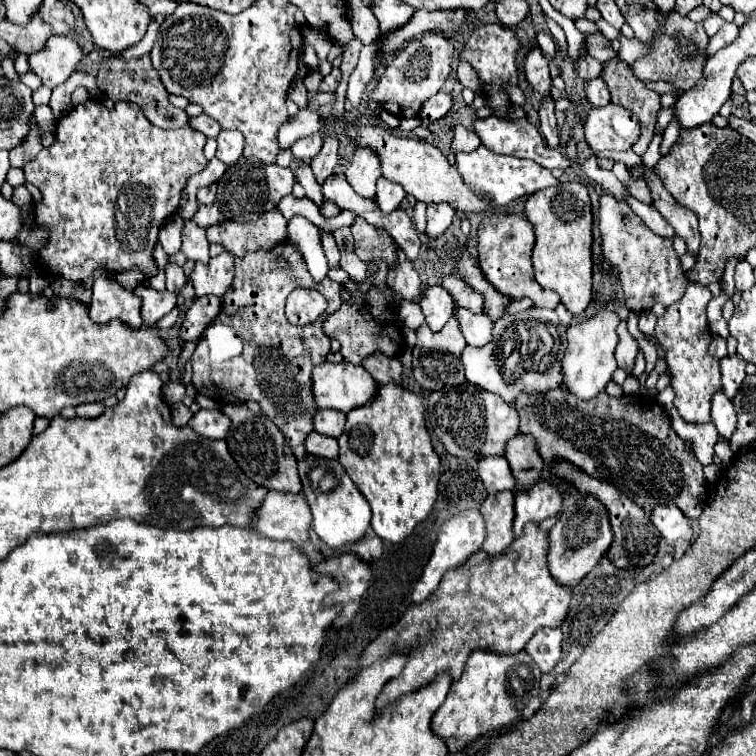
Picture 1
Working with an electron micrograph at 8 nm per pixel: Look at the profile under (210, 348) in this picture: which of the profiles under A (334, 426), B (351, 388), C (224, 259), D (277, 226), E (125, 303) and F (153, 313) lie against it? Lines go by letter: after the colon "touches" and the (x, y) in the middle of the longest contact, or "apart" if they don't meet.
A: touches (313, 419)
B: touches (311, 385)
C: touches (232, 279)
D: touches (260, 249)
E: apart
F: apart

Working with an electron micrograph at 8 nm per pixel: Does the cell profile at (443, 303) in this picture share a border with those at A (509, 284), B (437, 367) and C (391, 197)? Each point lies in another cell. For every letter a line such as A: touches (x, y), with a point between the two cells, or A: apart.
A: apart
B: touches (441, 328)
C: apart

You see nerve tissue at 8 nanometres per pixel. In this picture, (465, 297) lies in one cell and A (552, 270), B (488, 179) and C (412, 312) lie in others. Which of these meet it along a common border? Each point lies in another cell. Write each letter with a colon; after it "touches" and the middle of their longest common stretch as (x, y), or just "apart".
A: apart
B: apart
C: apart

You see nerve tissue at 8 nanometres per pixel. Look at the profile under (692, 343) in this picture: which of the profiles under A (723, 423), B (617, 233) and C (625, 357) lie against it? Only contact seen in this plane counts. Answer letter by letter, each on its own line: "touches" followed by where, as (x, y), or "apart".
A: touches (711, 404)
B: touches (681, 298)
C: apart

